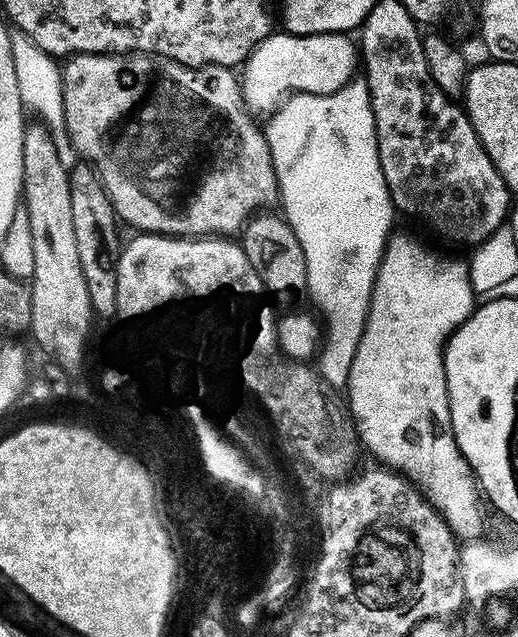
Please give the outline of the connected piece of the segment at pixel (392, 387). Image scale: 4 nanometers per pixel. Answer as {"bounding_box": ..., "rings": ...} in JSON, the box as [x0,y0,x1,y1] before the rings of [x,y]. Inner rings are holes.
{"bounding_box":[346,235,486,542],"rings":[[[389,235],[388,243],[384,246],[384,256],[380,260],[380,268],[376,271],[368,321],[364,324],[364,333],[358,342],[354,362],[350,366],[346,404],[350,409],[359,443],[364,443],[376,455],[373,457],[379,463],[419,485],[434,507],[440,511],[452,533],[461,541],[467,542],[485,535],[486,500],[476,482],[476,473],[461,454],[456,436],[452,432],[446,345],[452,333],[474,311],[474,293],[472,282],[468,278],[468,264],[460,260],[447,260],[446,257],[431,252],[426,245],[419,244],[412,236],[396,235]]]}

